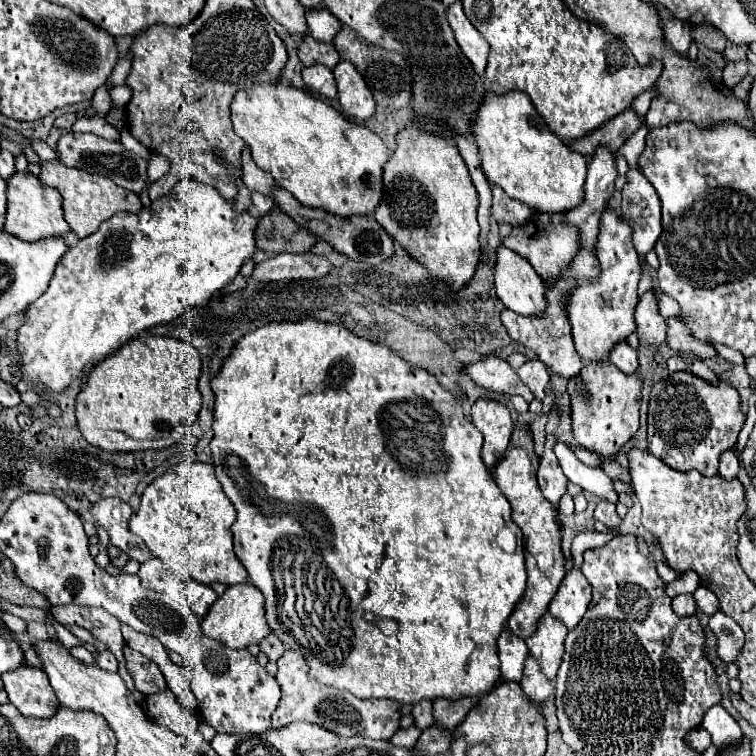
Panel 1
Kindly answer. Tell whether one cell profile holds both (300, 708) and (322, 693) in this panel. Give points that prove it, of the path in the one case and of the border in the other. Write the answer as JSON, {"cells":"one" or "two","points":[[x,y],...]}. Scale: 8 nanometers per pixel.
{"cells":"one","points":[[311,699]]}

